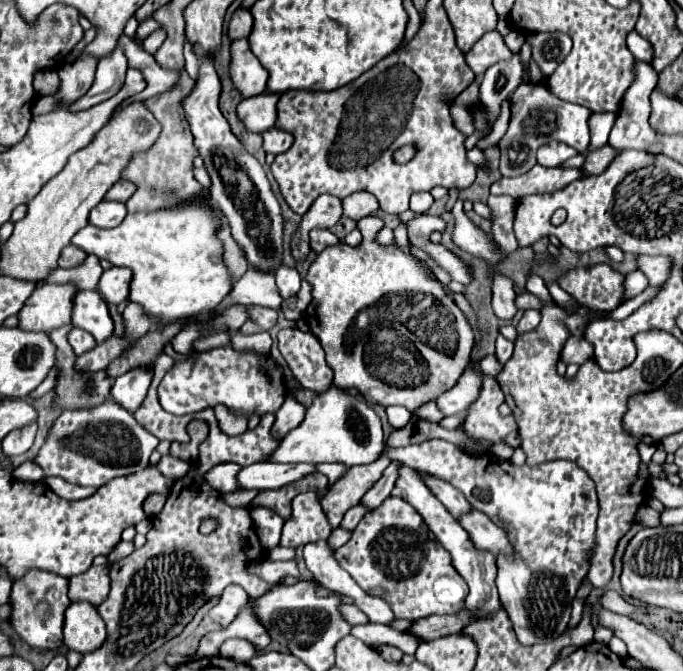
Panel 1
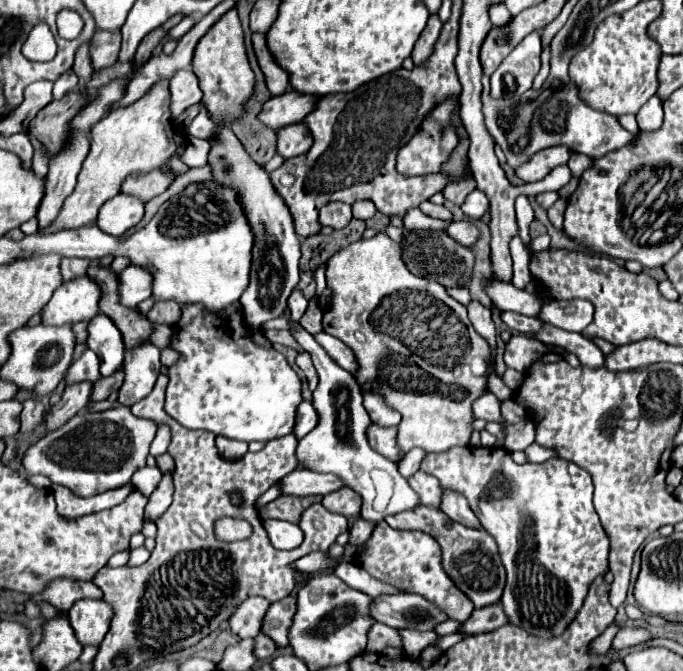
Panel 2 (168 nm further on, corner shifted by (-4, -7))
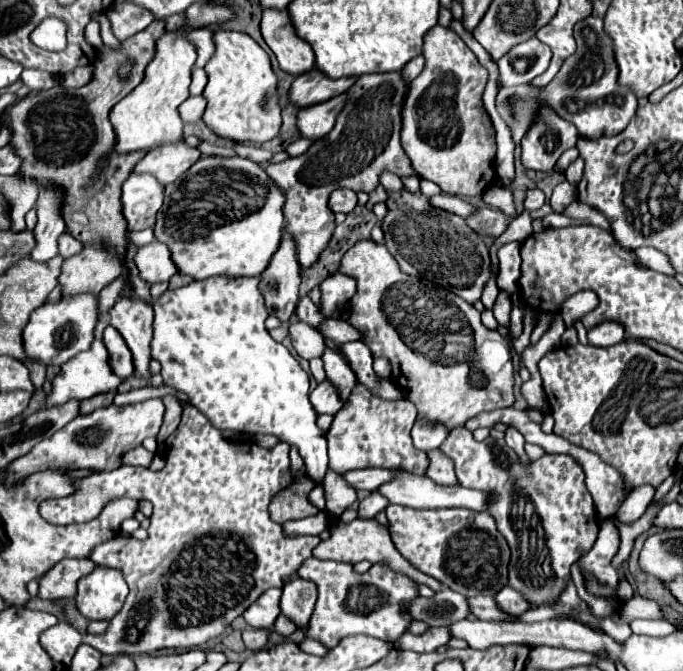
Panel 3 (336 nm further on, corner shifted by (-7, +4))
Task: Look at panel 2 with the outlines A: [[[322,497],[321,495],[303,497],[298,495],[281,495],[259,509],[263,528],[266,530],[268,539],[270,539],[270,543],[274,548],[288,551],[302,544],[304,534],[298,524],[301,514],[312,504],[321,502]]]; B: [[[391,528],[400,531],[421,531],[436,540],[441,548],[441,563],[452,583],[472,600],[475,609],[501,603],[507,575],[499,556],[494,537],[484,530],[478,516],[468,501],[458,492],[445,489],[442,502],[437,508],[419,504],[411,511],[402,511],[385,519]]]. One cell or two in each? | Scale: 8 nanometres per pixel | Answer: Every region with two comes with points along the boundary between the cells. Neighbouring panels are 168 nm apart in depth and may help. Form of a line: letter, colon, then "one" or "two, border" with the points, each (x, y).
A: two, border (261, 519), (277, 518), (297, 524)
B: two, border (438, 506), (457, 522), (483, 530)

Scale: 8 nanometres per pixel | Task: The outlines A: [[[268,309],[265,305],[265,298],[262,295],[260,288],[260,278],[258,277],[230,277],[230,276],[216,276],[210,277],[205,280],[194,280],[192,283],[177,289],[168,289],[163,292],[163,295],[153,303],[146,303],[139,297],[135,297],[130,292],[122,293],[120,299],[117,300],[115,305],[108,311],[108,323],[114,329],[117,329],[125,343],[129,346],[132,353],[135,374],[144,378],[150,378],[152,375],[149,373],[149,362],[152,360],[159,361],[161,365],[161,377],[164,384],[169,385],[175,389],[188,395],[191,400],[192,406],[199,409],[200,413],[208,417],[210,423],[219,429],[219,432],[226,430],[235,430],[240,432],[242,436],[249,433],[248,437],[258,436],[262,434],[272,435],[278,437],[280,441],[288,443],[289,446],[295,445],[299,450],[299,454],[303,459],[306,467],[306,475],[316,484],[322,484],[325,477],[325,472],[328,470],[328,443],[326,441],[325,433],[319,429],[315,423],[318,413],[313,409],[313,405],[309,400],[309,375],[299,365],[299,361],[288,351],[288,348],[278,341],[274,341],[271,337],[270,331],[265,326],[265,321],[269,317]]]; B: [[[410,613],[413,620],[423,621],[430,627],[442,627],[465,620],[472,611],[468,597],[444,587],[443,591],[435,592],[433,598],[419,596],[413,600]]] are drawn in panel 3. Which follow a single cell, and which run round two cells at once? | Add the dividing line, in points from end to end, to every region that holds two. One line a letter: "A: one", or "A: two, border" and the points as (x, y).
A: two, border (152, 303), (153, 324), (149, 343), (150, 357), (152, 359)
B: one

